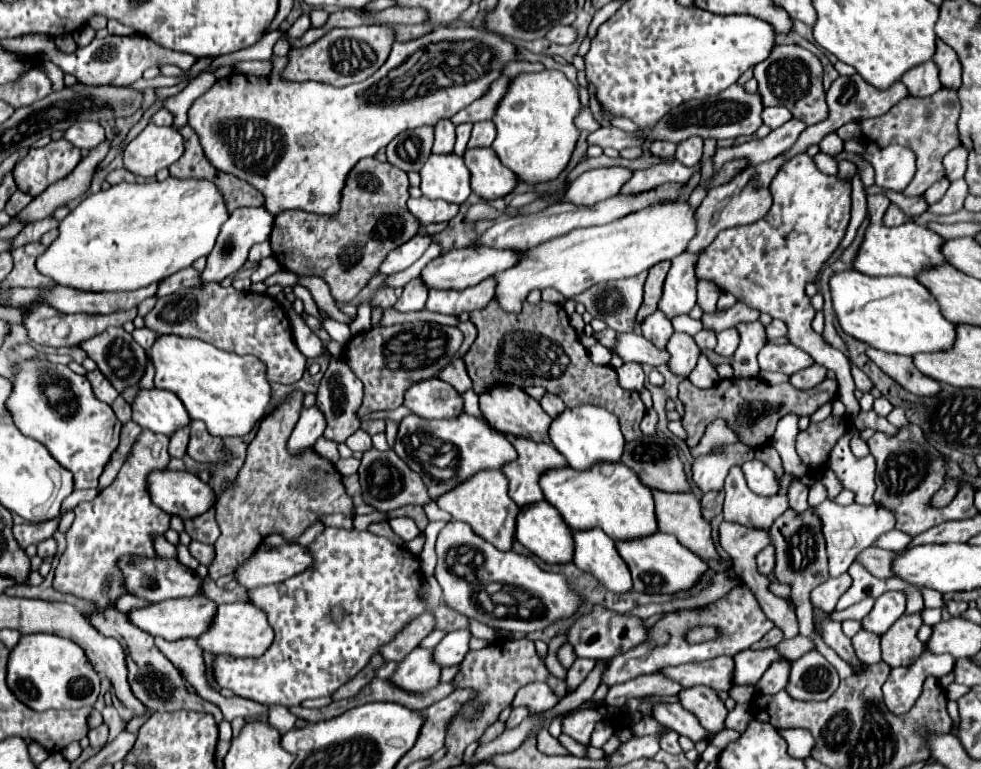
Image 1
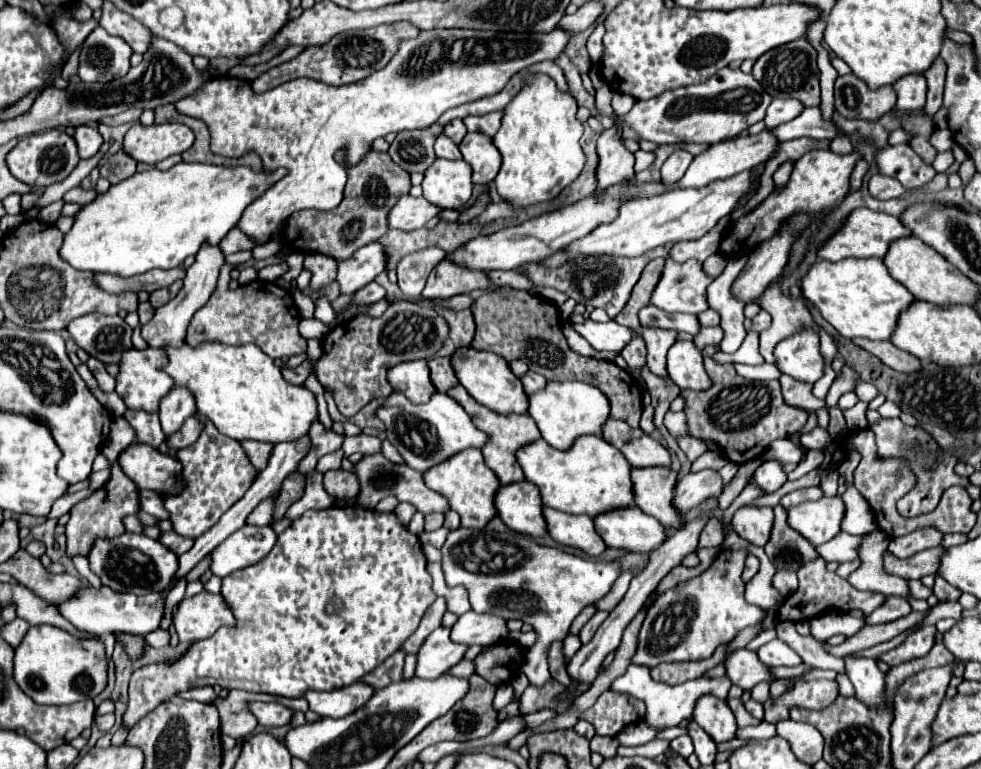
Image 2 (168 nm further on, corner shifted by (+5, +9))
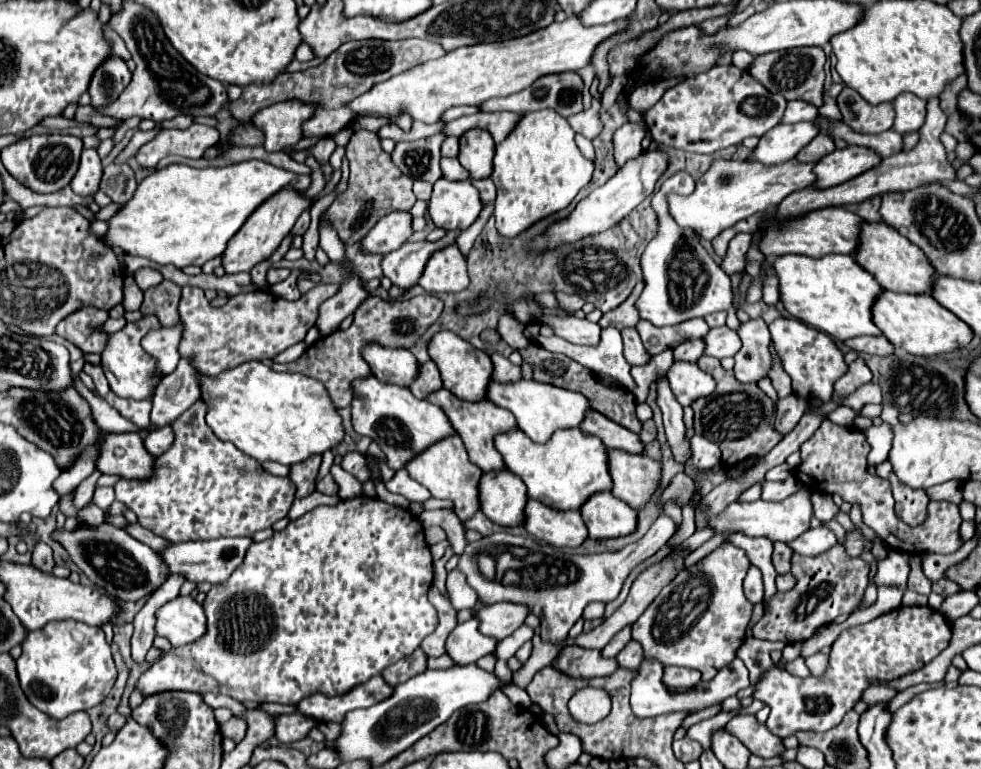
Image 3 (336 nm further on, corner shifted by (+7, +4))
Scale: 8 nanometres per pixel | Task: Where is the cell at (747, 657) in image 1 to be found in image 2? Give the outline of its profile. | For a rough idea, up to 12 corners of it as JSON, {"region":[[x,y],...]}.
{"region":[[782,640],[758,650],[768,666],[798,666],[802,658]]}

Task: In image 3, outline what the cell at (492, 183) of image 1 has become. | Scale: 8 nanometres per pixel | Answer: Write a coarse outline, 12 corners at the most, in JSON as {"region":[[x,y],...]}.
{"region":[[484,129],[460,137],[458,161],[472,179],[492,173],[494,139]]}

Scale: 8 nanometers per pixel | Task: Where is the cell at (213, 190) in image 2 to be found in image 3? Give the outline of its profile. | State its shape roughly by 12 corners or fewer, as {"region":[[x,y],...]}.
{"region":[[258,159],[168,165],[104,247],[202,267],[296,175]]}

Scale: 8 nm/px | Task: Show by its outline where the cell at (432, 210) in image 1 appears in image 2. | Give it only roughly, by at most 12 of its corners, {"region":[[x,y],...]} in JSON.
{"region":[[404,196],[388,214],[388,228],[410,232],[426,226],[440,208]]}

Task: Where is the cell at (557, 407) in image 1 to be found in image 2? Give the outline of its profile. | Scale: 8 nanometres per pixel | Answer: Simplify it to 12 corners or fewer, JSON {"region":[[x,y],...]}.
{"region":[[528,370],[518,376],[526,394],[540,390],[546,382],[544,376]]}

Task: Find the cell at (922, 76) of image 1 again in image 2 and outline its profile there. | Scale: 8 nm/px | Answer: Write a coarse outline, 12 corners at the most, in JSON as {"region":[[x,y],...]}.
{"region":[[914,74],[894,84],[898,112],[926,104],[926,78]]}

